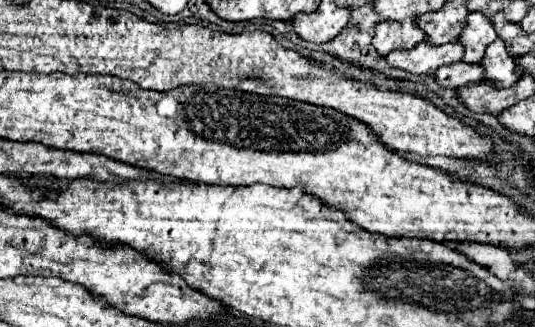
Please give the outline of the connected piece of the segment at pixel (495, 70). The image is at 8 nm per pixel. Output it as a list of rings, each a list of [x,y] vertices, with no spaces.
[[[499,40],[487,46],[481,66],[485,68],[485,82],[491,82],[495,88],[509,88],[515,80],[519,80],[519,74],[515,74],[517,62],[507,54],[503,42]]]

